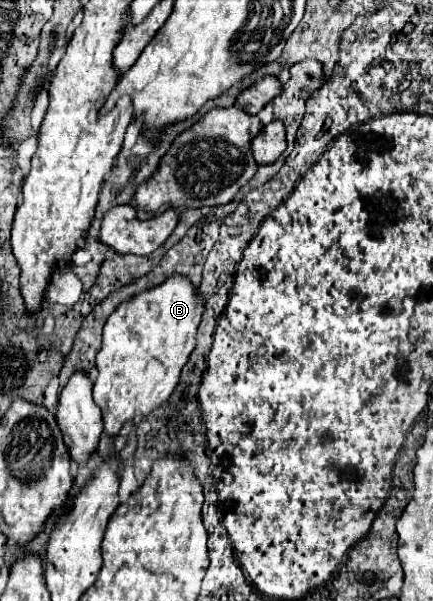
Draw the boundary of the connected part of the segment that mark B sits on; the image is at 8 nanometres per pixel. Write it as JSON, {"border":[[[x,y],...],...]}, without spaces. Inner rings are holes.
{"border":[[[173,275],[169,281],[121,303],[111,313],[103,329],[103,347],[97,353],[99,375],[93,383],[93,401],[101,407],[103,427],[109,437],[115,437],[125,423],[133,421],[137,411],[145,417],[171,397],[181,369],[195,349],[201,309],[201,299],[191,281]]]}

